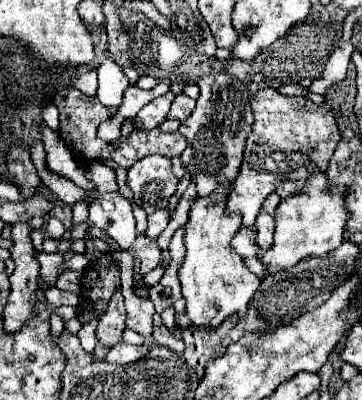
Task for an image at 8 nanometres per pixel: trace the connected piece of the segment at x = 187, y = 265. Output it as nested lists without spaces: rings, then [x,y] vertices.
[[[220,186],[208,196],[196,196],[188,212],[188,222],[184,224],[184,246],[186,256],[180,266],[180,284],[182,296],[186,298],[186,314],[192,324],[200,328],[216,328],[230,314],[244,314],[246,306],[260,286],[260,278],[246,270],[242,258],[230,246],[232,236],[238,232],[242,218],[238,214],[226,216],[226,194],[230,186]]]

